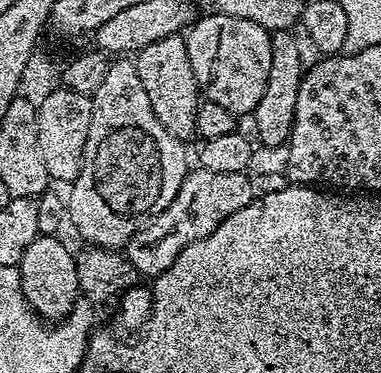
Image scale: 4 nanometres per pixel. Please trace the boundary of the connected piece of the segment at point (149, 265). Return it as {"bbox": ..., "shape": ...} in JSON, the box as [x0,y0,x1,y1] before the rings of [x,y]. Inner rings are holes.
{"bbox":[128,168,254,278],"shape":[[[193,168],[184,176],[182,187],[178,187],[178,195],[174,195],[170,207],[143,225],[128,240],[128,262],[138,270],[141,278],[160,277],[172,266],[174,259],[178,259],[178,255],[190,247],[190,243],[206,239],[206,235],[210,235],[210,231],[214,231],[227,217],[234,215],[234,211],[246,207],[254,200],[251,180],[253,178],[247,172],[218,175],[214,171]]]}

